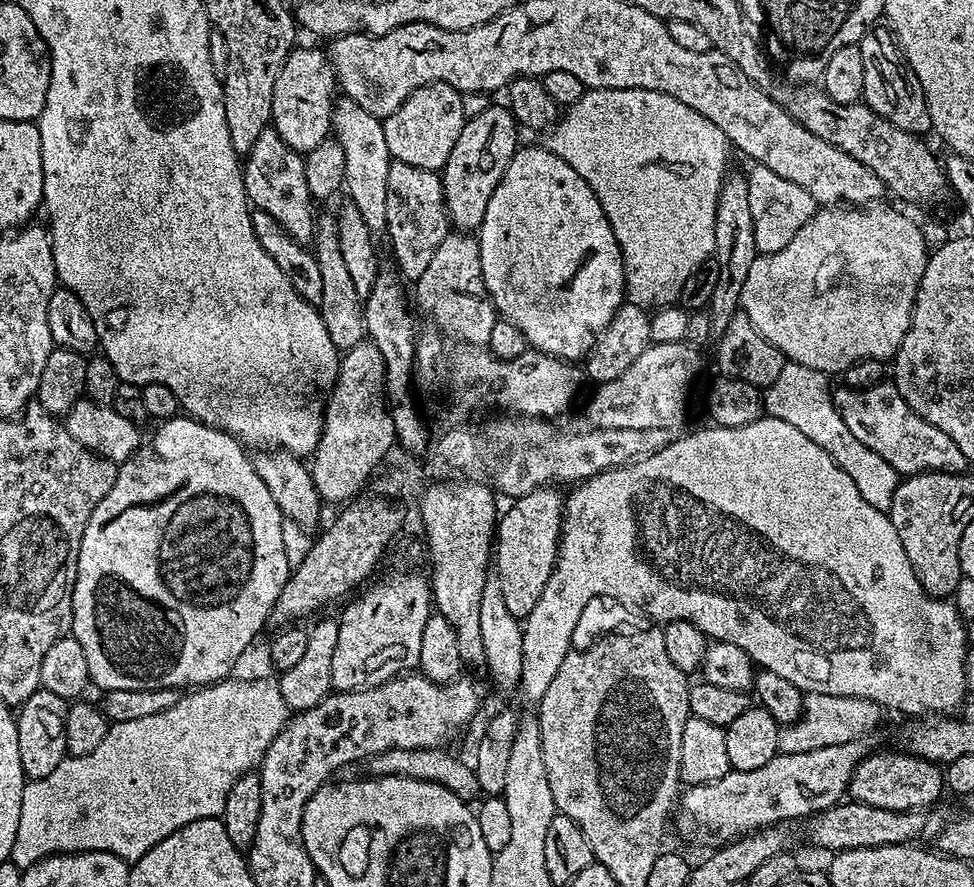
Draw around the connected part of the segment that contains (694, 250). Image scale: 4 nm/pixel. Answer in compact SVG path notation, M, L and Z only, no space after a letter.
M589 88L578 98L578 102L567 105L561 119L557 120L554 130L547 133L546 147L562 162L574 166L578 174L594 190L610 226L620 243L620 253L624 255L624 287L626 289L627 303L645 310L655 310L675 305L682 294L682 286L686 286L686 278L694 274L714 256L714 222L718 210L718 194L724 185L724 178L729 171L728 152L730 145L726 134L710 122L698 110L690 110L686 102L678 102L678 98L670 98L670 94L662 94L658 90L646 90L645 88Z

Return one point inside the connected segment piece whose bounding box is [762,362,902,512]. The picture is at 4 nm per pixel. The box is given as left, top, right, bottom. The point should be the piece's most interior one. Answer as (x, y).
(801, 396)

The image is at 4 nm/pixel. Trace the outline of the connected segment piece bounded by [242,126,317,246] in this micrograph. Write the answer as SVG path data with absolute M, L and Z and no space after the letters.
M268 127L258 134L251 151L246 154L242 164L244 185L249 205L253 209L270 214L299 244L305 246L313 243L316 235L317 213L312 212L314 197L306 186L306 166L304 156L294 151L276 133L275 128Z

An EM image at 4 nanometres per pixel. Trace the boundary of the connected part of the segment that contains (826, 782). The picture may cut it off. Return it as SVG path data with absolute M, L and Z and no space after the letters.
M859 740L854 743L842 743L839 746L823 747L821 750L806 751L802 754L779 753L770 762L760 766L758 770L746 770L745 772L729 770L722 778L709 784L693 784L685 787L678 800L678 811L674 816L674 824L677 824L686 834L704 836L708 840L718 840L716 842L729 842L754 832L758 828L777 824L778 821L799 821L818 812L824 812L845 797L853 772L866 754L863 744L864 742Z

